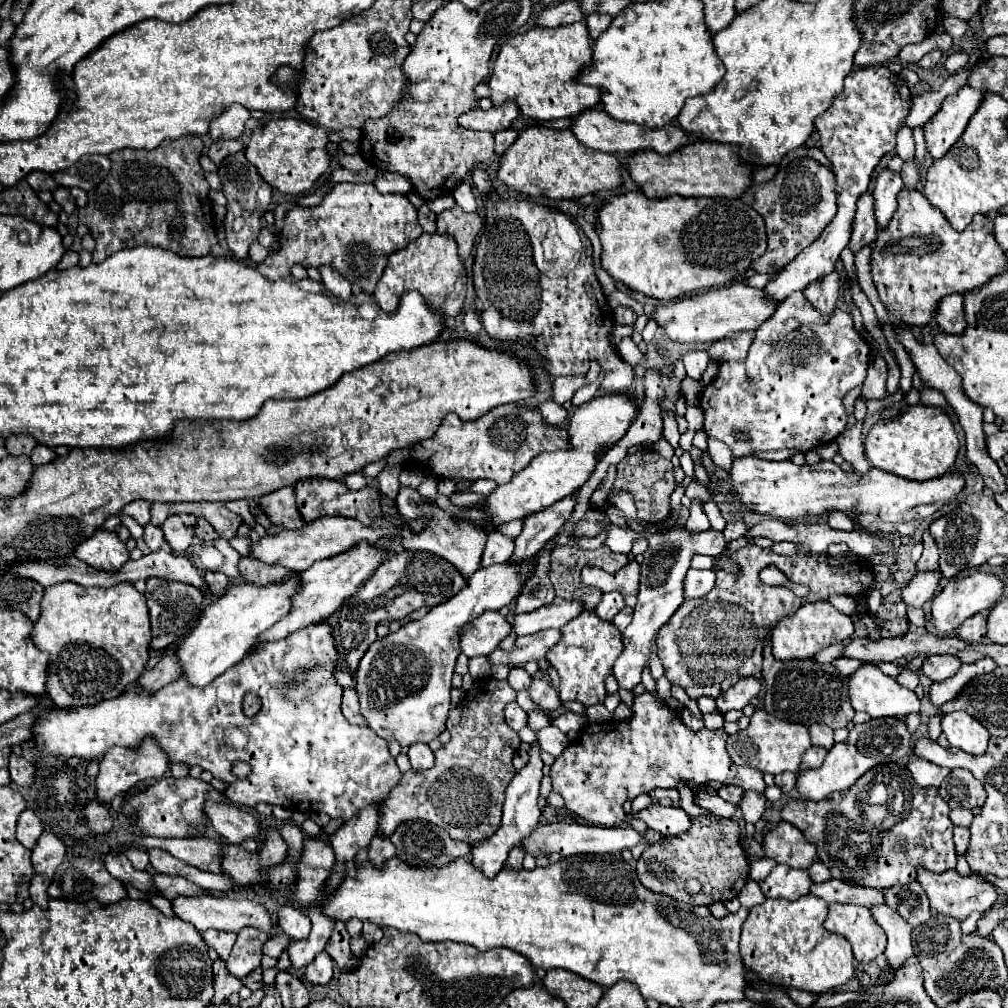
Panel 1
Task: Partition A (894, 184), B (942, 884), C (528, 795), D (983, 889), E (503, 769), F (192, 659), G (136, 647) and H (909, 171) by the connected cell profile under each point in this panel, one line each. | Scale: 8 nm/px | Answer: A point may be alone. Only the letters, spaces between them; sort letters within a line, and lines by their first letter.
A
B D
C
E
F
G
H

